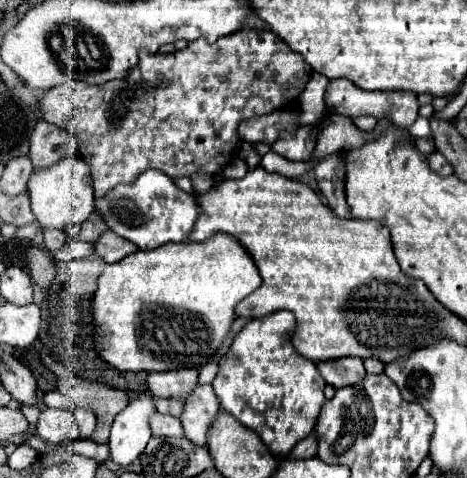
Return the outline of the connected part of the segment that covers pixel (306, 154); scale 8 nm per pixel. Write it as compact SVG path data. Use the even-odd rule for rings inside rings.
M302 126L302 130L294 134L282 134L278 142L274 142L272 150L288 160L308 160L312 156L316 144L316 128L314 126ZM312 128L312 134L310 134Z

